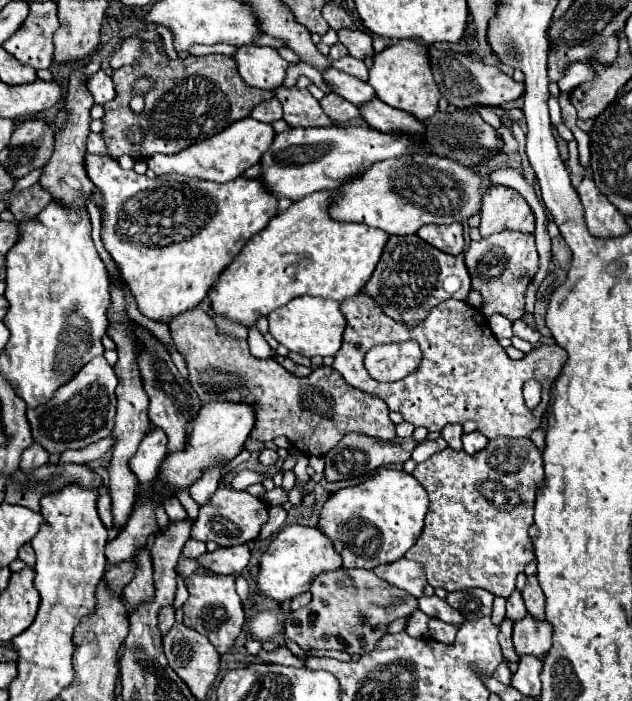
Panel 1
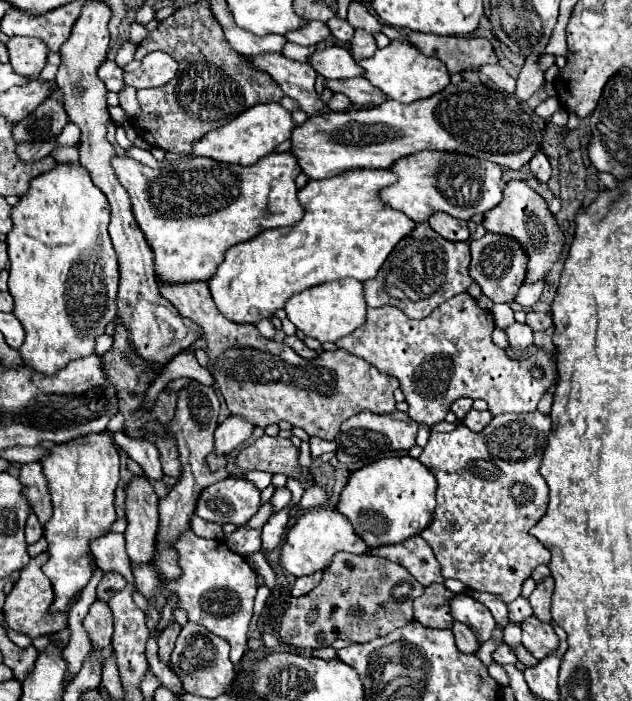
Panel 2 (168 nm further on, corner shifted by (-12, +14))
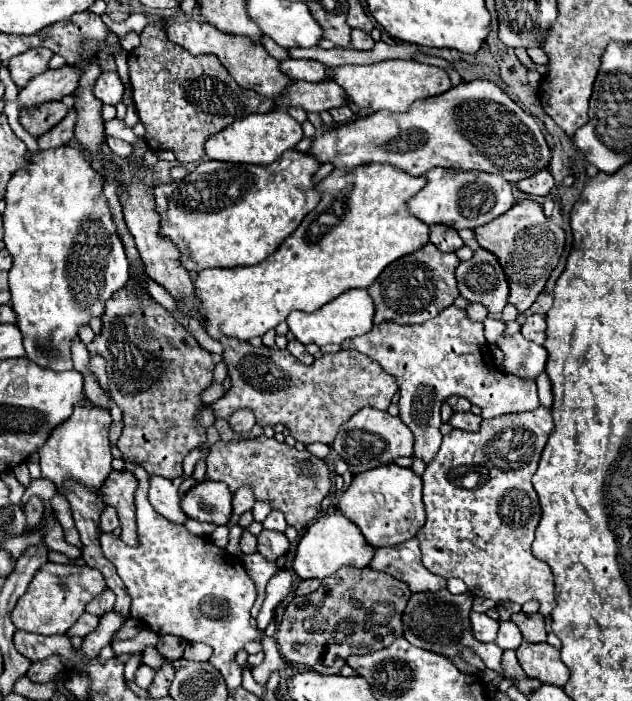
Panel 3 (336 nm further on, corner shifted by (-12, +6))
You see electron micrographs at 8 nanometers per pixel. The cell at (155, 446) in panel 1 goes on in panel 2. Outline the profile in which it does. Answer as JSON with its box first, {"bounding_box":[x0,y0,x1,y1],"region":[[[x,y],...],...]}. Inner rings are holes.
{"bounding_box":[114,432,163,480],"region":[[[115,432],[114,441],[121,444],[121,448],[127,452],[127,456],[131,456],[143,468],[147,478],[151,478],[151,480],[161,480],[163,478],[159,452],[157,452],[155,444],[151,444],[147,440],[128,437],[123,432]]]}

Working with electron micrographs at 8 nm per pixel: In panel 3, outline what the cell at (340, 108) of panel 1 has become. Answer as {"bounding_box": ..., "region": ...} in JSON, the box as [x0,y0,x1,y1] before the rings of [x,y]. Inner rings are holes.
{"bounding_box":[329,106,353,124],"region":[[[339,106],[339,108],[331,108],[331,110],[329,110],[329,114],[333,116],[333,120],[335,120],[337,124],[345,124],[345,122],[349,122],[349,120],[353,118],[353,110],[351,110],[349,106]]]}

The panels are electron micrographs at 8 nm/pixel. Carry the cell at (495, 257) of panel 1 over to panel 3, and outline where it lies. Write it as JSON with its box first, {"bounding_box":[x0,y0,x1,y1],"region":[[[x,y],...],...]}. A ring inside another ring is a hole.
{"bounding_box":[457,248,509,314],"region":[[[477,248],[471,260],[457,268],[457,284],[463,298],[481,302],[491,314],[501,312],[509,298],[509,284],[499,260],[485,248]]]}

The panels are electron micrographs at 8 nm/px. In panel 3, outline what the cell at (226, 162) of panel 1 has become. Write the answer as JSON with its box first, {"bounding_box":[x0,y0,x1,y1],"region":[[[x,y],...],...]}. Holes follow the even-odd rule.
{"bounding_box":[205,110,303,166],"region":[[[275,110],[269,114],[251,114],[243,120],[237,120],[235,124],[227,126],[225,130],[211,136],[205,144],[205,156],[209,160],[221,160],[221,162],[235,162],[235,164],[255,164],[255,166],[267,166],[275,158],[279,158],[285,150],[295,148],[295,144],[303,138],[301,124],[293,120],[285,110]]]}

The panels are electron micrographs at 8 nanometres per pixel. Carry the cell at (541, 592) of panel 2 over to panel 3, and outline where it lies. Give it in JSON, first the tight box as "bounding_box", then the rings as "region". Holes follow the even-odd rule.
{"bounding_box":[513,614,547,642],"region":[[[515,614],[513,620],[515,620],[515,624],[519,624],[525,640],[529,640],[529,642],[545,642],[547,640],[543,614]]]}

